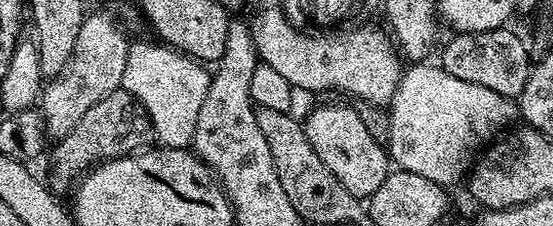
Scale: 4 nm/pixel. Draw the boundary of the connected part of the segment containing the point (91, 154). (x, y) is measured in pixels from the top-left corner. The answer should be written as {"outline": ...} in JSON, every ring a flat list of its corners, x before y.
{"outline":[[123,87,116,89,106,99,98,99,82,119,74,126,70,135,55,142,56,150,52,153,52,181,50,188,56,195,63,195,79,182,89,169,101,161,111,161,113,157,126,157,151,146,154,141,152,120,142,107,140,100,130,95]]}

